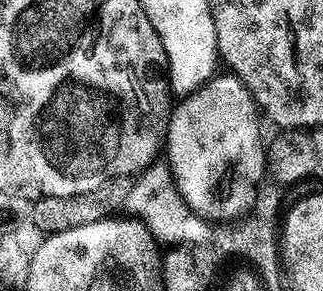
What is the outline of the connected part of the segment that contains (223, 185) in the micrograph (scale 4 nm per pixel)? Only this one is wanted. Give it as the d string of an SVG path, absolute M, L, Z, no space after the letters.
M216 74L211 77L207 83L201 85L196 92L186 93L183 100L174 105L171 109L170 117L167 121L167 131L165 133L165 163L170 168L177 190L186 202L199 216L206 216L215 222L226 222L242 217L254 205L255 195L260 184L264 183L265 173L267 172L267 153L265 151L264 141L259 141L259 124L255 121L257 117L257 105L255 100L249 94L249 90L236 78L230 74Z

